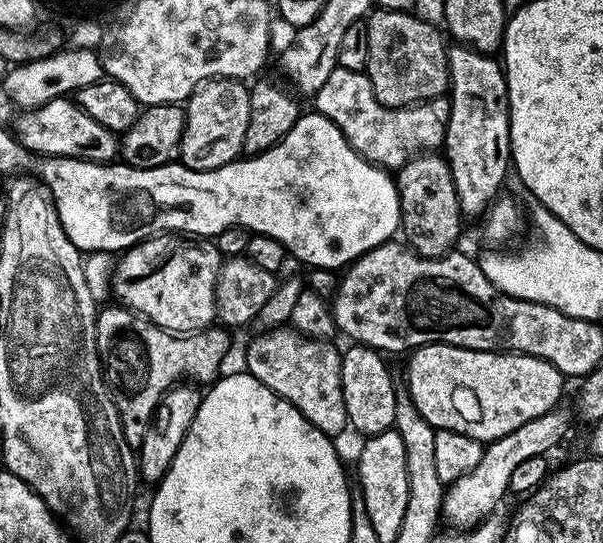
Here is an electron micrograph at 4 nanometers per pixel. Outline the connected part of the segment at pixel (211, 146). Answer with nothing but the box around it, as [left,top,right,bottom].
[179,77,250,171]

